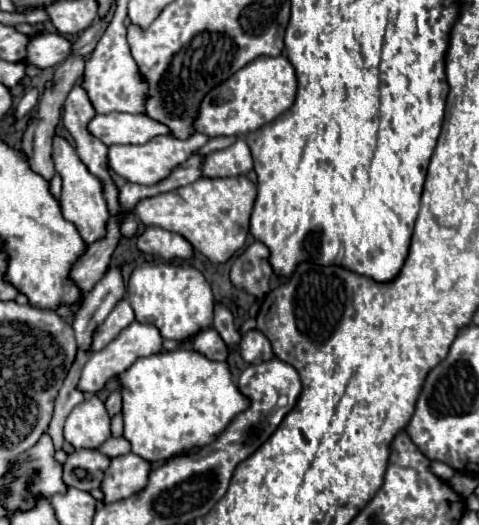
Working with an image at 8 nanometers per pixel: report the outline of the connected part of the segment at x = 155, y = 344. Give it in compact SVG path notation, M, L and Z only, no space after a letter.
M133 321L129 327L125 327L123 331L121 331L121 335L117 337L117 339L113 339L105 349L101 349L101 351L95 351L91 357L89 357L89 361L85 363L85 367L83 367L83 371L81 371L81 379L79 379L79 389L83 391L83 393L97 393L99 389L103 389L103 385L111 379L111 377L115 377L115 375L119 375L119 373L123 373L125 369L129 369L133 363L135 363L135 359L139 359L139 357L149 357L149 355L155 355L155 353L161 353L163 351L163 337L161 337L161 333L157 331L157 327L153 327L153 325L143 325L143 323L137 323L137 321Z

